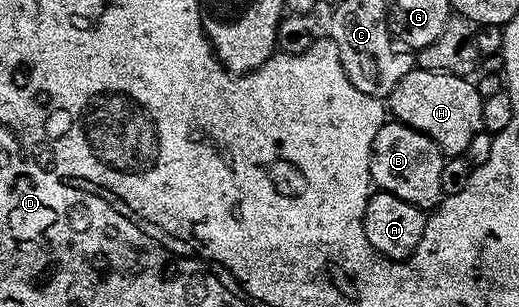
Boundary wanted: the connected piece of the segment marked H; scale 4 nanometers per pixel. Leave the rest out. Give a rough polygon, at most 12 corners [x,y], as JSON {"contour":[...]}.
{"contour":[[411,70],[391,117],[467,155],[482,130],[475,81]]}

